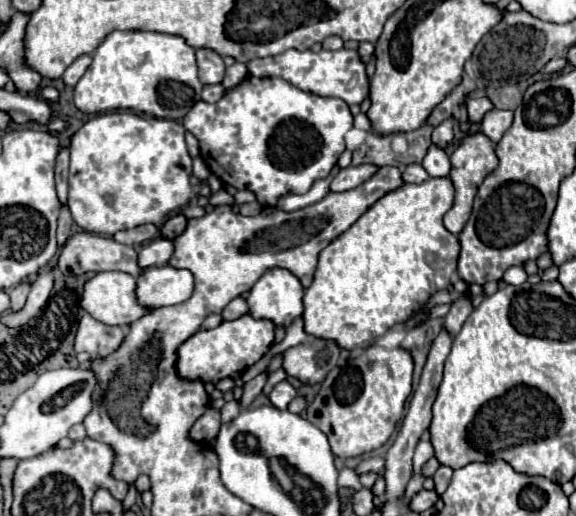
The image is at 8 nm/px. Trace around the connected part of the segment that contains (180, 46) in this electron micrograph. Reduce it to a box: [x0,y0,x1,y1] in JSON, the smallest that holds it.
[75,32,203,122]

